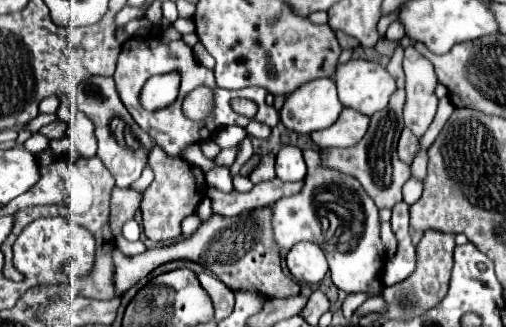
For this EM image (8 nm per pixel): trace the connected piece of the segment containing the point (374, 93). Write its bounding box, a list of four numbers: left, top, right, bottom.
[334,59,396,115]

